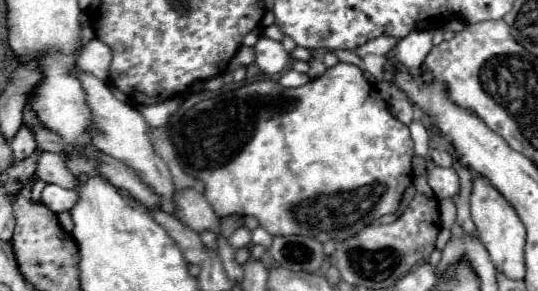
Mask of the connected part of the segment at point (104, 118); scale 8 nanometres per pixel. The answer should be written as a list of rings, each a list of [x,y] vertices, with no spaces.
[[[79,70],[77,76],[87,94],[87,104],[95,118],[95,128],[99,130],[99,134],[93,138],[93,146],[99,148],[107,156],[113,156],[117,160],[123,160],[125,164],[131,164],[131,168],[135,168],[135,172],[139,172],[139,176],[143,176],[143,180],[147,180],[147,184],[151,184],[151,188],[155,188],[155,192],[159,192],[159,196],[167,196],[167,200],[171,200],[171,192],[175,192],[175,186],[171,182],[169,168],[157,156],[153,142],[149,138],[149,126],[147,126],[145,118],[141,116],[141,112],[133,106],[127,106],[125,102],[119,102],[113,96],[111,88],[103,80],[95,78],[93,74]]]

